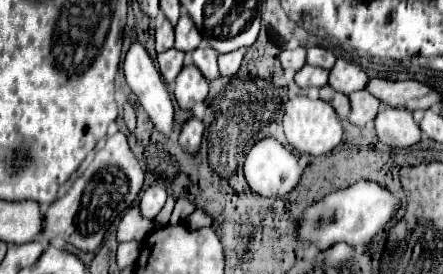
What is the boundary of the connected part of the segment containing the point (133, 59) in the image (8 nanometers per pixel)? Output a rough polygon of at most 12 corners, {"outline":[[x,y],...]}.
{"outline":[[139,41],[123,71],[155,129],[171,137],[173,101]]}

